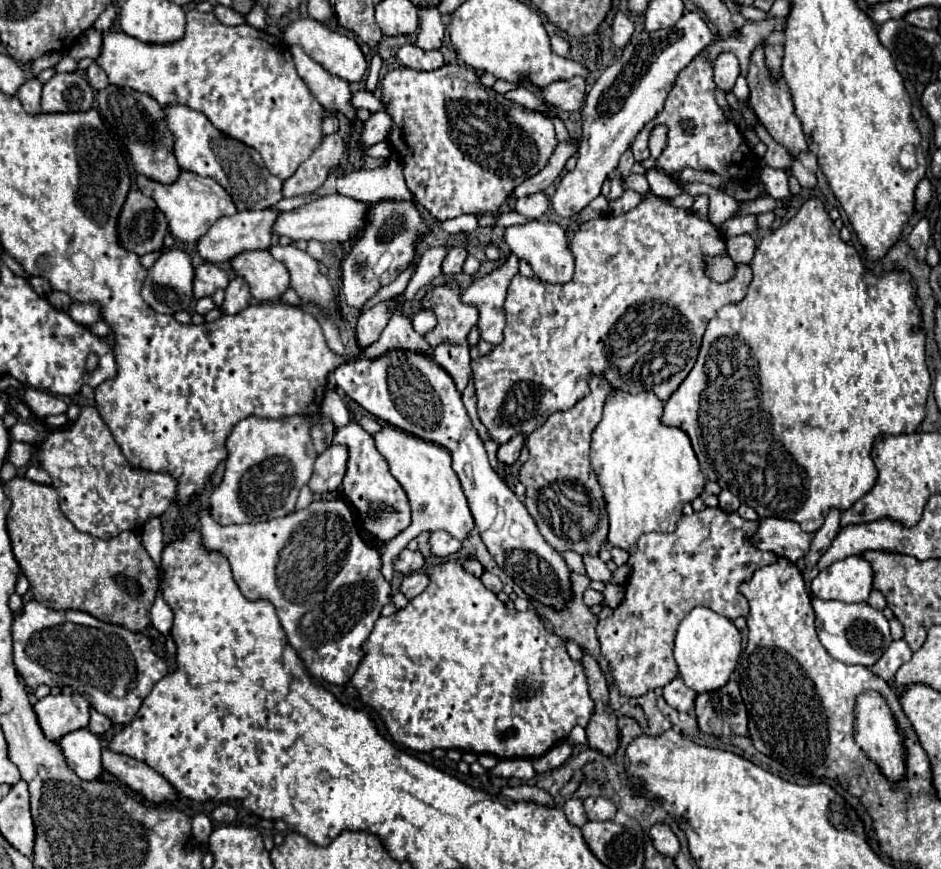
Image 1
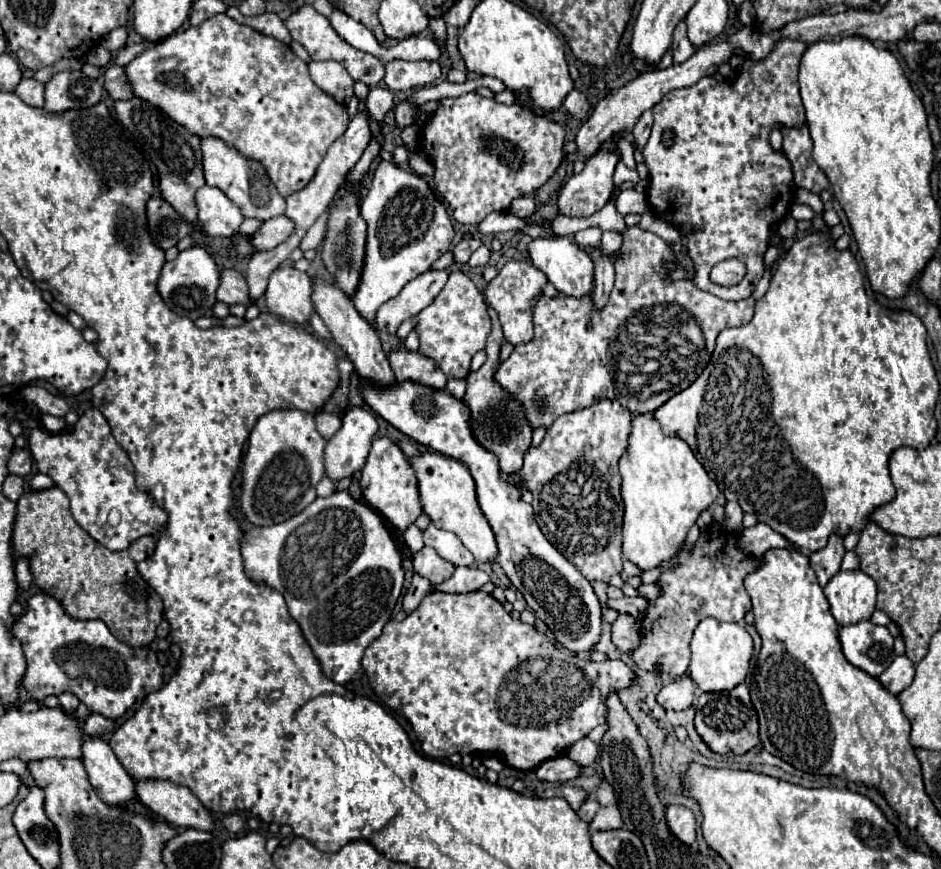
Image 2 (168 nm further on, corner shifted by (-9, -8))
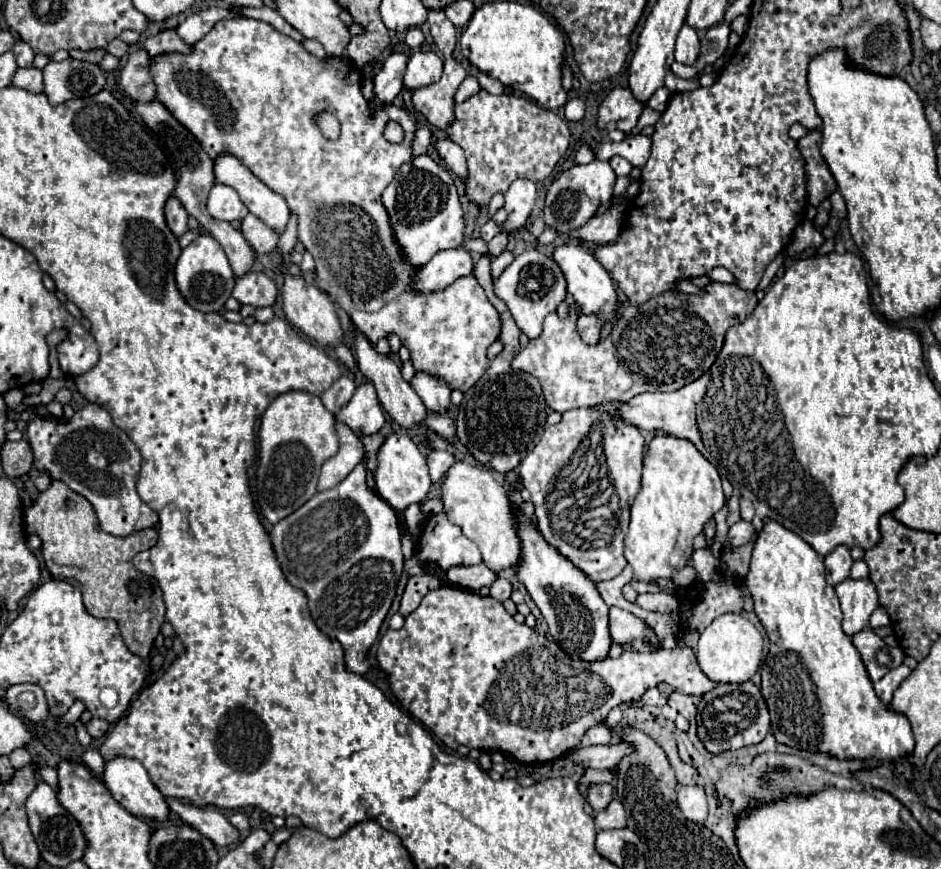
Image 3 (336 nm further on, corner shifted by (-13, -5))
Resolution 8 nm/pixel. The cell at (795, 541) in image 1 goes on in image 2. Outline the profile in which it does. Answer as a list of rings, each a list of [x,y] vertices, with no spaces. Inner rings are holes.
[[[757,523],[755,527],[743,529],[739,535],[739,549],[751,557],[763,557],[769,549],[787,549],[791,541],[781,533],[771,529],[767,523]]]

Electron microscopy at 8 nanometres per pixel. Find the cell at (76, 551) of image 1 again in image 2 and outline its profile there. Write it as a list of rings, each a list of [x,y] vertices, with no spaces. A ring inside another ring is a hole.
[[[51,487],[45,491],[29,491],[23,493],[17,501],[17,519],[13,527],[13,549],[15,557],[27,557],[29,569],[33,573],[35,585],[47,593],[49,597],[57,599],[63,611],[73,619],[101,619],[109,627],[109,631],[123,643],[131,647],[149,645],[155,639],[157,631],[157,603],[159,603],[159,621],[163,619],[163,601],[157,599],[153,587],[143,579],[137,571],[137,565],[153,555],[155,539],[145,535],[131,543],[123,551],[109,551],[107,547],[99,545],[87,531],[83,531],[69,511],[69,499],[59,487]]]

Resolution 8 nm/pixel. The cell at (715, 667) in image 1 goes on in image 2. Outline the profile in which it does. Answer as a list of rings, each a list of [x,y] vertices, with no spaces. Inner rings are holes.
[[[707,617],[697,625],[691,639],[689,675],[695,681],[695,685],[705,693],[731,691],[733,687],[745,681],[751,655],[753,655],[753,639],[741,625],[723,623],[713,617]]]

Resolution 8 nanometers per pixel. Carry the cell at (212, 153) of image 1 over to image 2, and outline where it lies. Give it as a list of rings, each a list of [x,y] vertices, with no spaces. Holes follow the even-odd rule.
[[[201,137],[201,153],[203,153],[203,171],[207,185],[221,189],[241,209],[243,217],[255,217],[267,221],[285,213],[285,199],[279,195],[265,167],[259,161],[247,159],[237,149],[229,147],[225,141],[217,137]]]

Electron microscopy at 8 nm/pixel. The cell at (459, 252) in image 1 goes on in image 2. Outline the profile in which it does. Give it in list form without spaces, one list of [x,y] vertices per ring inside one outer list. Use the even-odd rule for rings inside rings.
[[[481,245],[481,247],[471,255],[471,259],[467,261],[467,265],[469,265],[469,267],[483,267],[483,265],[489,261],[489,255],[491,255],[491,251],[489,251],[485,245]]]

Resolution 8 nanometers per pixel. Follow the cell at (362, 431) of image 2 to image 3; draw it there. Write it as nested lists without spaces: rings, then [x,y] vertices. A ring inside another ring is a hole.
[[[363,382],[357,386],[351,402],[337,414],[337,418],[347,424],[357,436],[359,434],[375,434],[385,424],[383,408],[377,400],[375,386],[371,382]]]

